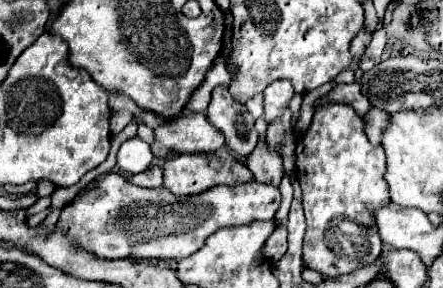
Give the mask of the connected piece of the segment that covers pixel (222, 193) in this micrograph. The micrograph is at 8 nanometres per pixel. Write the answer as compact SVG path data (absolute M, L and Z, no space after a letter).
M107 173L97 179L99 187L75 197L61 213L59 227L81 247L93 251L103 259L183 259L195 253L205 239L221 227L247 225L257 219L275 219L275 213L281 205L281 193L271 183L243 183L243 185L217 185L205 193L191 197L177 197L165 187L143 189L131 185L119 173Z

